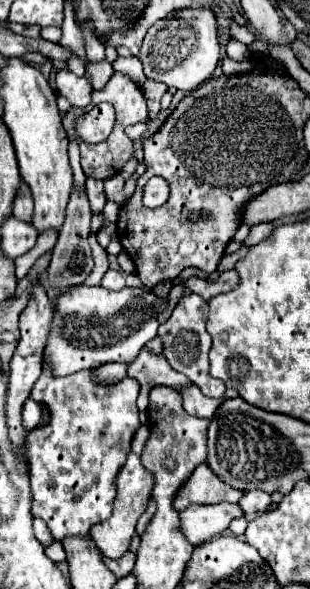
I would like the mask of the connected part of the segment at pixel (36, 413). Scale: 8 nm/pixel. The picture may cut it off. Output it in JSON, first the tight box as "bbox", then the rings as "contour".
{"bbox":[23,399,47,431],"contour":[[[27,399],[23,405],[23,425],[27,431],[33,431],[35,427],[41,427],[47,423],[47,409],[41,403],[35,403],[33,399]]]}

